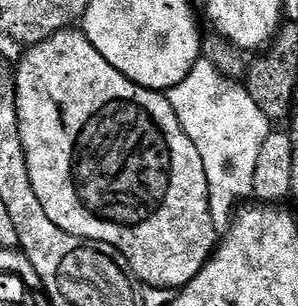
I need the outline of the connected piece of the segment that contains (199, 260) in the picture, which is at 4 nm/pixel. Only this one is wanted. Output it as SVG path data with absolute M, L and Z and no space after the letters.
M81 31L56 32L47 40L41 40L38 44L30 44L27 49L22 56L22 61L17 61L16 64L19 136L22 139L26 155L26 169L30 171L30 181L34 187L34 193L40 198L48 218L52 218L52 222L56 222L56 226L60 226L60 230L64 230L68 234L79 236L85 240L103 240L106 244L116 246L116 250L120 250L120 254L124 254L128 258L138 256L136 276L143 285L181 290L188 282L192 282L192 278L196 278L196 274L200 274L200 270L210 258L210 253L214 251L216 221L213 212L210 211L208 178L204 174L204 162L200 162L200 154L196 150L192 138L188 138L188 134L184 134L169 99L161 91L141 88L125 77L120 70L114 69Z

